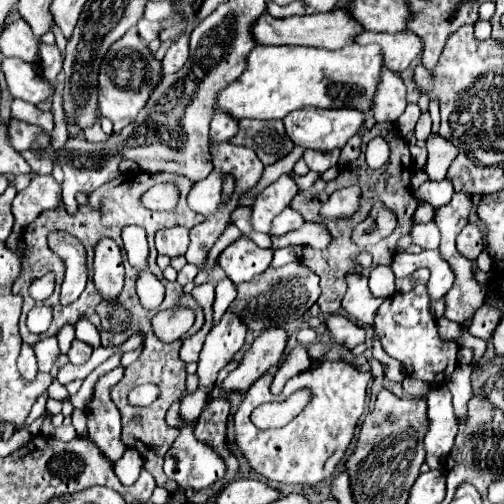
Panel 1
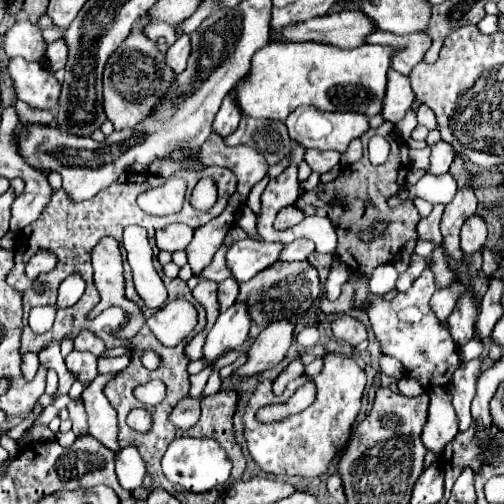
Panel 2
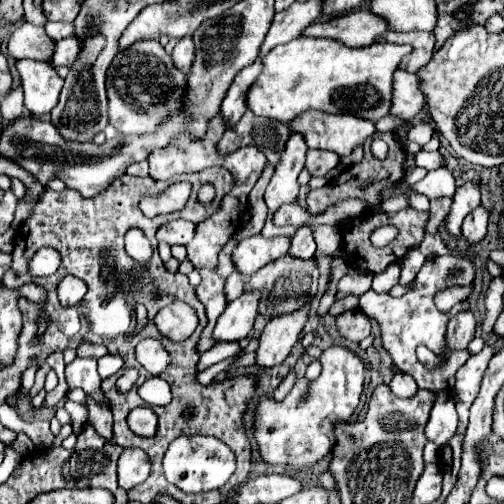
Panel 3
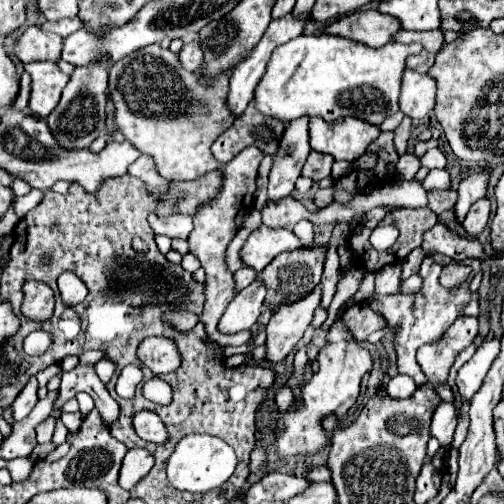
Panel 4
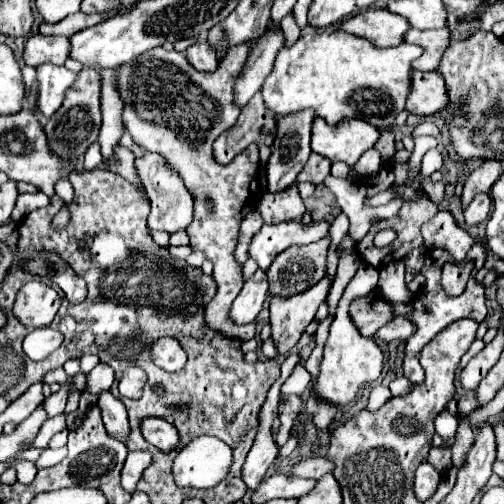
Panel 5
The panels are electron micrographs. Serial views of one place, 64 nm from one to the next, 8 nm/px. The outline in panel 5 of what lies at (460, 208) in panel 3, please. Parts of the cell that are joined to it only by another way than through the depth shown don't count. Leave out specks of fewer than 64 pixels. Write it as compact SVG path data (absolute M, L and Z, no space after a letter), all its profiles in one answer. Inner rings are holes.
M484 160L464 182L462 192L462 210L472 202L472 198L480 192L490 192L496 178L502 174L502 166L496 160Z

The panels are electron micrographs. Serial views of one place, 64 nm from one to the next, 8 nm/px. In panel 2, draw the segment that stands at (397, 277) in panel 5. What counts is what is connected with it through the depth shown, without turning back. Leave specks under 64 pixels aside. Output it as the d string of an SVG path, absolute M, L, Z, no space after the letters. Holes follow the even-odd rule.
M385 264L377 267L369 281L370 291L379 296L394 290L394 284L398 280L398 272L392 264Z

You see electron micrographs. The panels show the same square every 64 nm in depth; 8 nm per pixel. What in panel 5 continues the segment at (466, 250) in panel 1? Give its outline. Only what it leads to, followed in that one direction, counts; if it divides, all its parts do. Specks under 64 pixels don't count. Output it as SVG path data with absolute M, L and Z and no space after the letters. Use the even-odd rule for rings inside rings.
M478 194L470 206L464 210L464 218L466 218L466 224L468 226L476 226L480 222L484 222L490 214L490 206L492 206L492 200L490 200L490 194Z

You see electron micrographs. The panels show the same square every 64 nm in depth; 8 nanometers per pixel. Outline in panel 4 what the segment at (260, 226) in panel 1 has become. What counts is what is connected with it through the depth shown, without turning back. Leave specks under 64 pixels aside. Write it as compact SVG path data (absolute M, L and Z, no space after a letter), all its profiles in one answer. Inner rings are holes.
M308 116L292 120L282 136L280 148L274 156L270 182L268 182L268 200L280 202L282 198L294 192L296 178L302 172L302 166L308 158Z

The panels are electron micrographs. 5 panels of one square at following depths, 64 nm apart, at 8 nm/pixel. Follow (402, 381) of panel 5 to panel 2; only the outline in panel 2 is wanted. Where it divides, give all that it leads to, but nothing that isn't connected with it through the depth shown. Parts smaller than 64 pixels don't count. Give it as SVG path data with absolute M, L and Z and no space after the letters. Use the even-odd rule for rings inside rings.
M404 376L402 380L398 380L398 390L404 394L404 396L420 396L426 392L424 386L420 386L414 378L410 376Z

